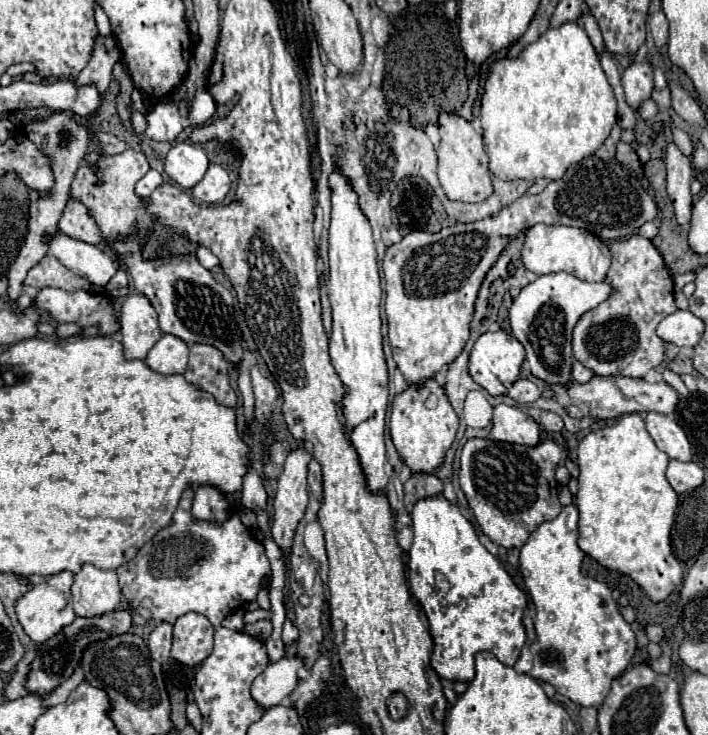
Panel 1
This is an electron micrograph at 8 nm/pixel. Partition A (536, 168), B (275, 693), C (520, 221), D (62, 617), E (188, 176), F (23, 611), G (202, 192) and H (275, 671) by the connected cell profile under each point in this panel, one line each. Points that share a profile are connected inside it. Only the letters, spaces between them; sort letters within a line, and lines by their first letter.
A
B H
C
D F
E
G

